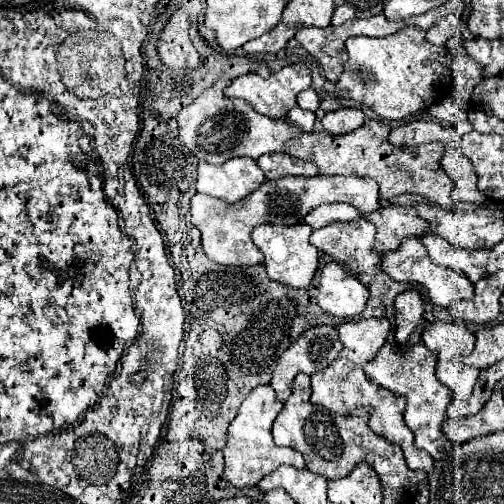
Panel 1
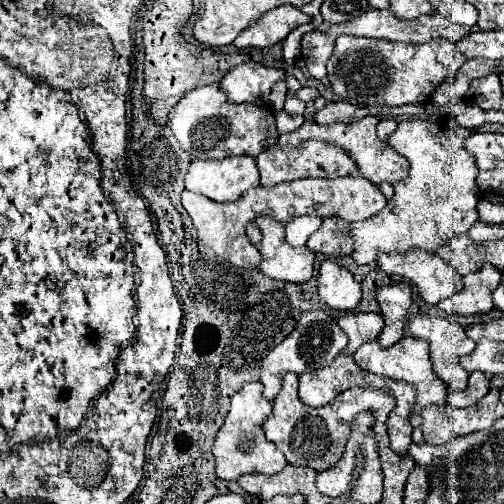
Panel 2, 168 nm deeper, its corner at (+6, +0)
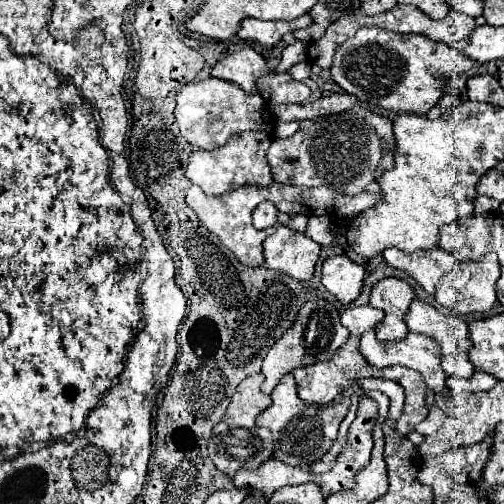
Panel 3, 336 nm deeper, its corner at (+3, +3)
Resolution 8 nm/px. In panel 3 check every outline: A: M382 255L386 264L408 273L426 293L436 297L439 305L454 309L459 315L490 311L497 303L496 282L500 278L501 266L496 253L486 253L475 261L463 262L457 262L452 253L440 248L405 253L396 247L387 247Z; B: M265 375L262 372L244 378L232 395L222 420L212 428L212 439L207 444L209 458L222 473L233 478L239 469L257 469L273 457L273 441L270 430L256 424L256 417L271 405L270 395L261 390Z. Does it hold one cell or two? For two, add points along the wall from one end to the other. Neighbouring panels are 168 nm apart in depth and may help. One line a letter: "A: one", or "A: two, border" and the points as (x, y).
A: two, border (456, 261), (453, 267), (436, 284), (434, 294)
B: one

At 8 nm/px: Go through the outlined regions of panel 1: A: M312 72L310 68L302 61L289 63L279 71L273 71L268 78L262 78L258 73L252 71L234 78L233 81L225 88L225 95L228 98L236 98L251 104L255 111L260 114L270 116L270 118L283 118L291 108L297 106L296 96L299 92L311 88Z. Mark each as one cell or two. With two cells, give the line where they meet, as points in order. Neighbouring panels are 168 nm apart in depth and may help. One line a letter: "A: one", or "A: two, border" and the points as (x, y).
A: one

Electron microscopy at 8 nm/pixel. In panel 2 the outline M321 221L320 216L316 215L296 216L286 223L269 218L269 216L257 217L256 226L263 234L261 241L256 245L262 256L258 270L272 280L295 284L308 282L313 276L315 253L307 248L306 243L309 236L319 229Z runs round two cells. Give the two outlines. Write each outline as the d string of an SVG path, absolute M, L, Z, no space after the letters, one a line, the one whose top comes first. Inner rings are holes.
M316 215L296 216L284 223L285 241L291 246L306 246L307 239L320 227L322 219Z
M260 216L255 223L263 234L256 245L262 256L258 270L272 280L295 284L308 282L313 276L315 253L307 245L296 247L287 243L283 222Z

